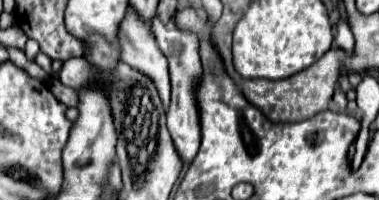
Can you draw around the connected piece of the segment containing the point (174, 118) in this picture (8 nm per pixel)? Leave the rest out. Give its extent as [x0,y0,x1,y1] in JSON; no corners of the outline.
[152,17,202,163]

